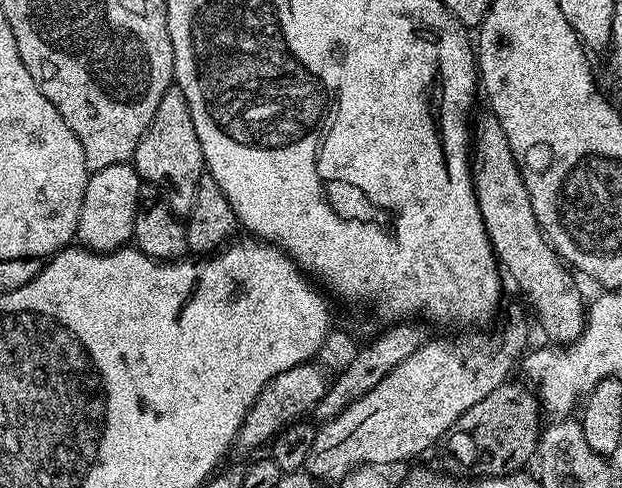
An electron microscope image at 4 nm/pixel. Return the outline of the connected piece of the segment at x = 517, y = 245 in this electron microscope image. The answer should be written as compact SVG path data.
M491 111L484 112L478 112L471 125L471 164L473 190L489 241L504 272L517 280L518 287L533 304L542 331L553 340L550 342L557 347L571 345L585 330L587 301L581 298L581 289L573 282L574 274L558 257L535 219L531 195L527 195L521 168L515 163L511 143L507 143L499 119Z

